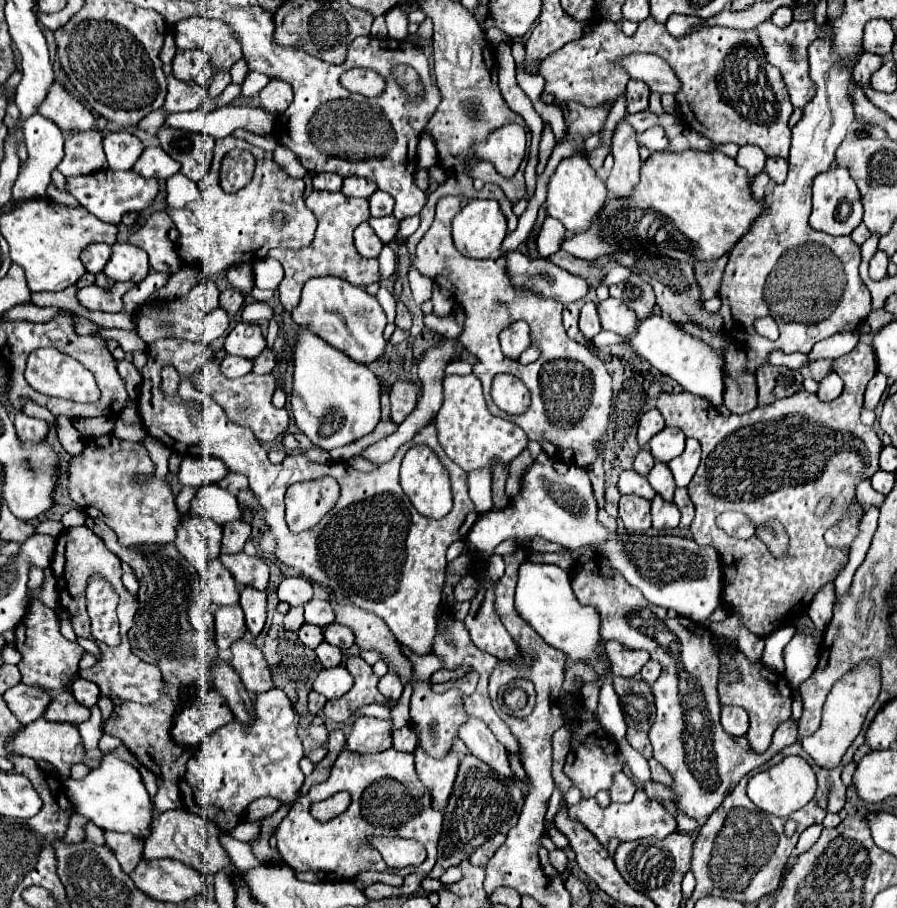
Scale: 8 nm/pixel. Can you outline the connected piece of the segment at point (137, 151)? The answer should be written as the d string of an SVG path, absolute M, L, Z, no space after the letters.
M116 131L104 137L104 153L108 157L110 169L130 171L138 157L142 155L142 151L144 143L128 131Z

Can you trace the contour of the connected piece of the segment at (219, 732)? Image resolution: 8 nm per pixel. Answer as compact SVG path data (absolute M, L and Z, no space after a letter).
M270 689L266 693L256 695L256 719L252 725L242 725L238 721L232 721L220 729L216 729L212 735L208 735L194 751L192 759L186 765L186 775L180 781L180 793L182 793L182 809L198 815L202 819L208 819L220 827L222 833L232 833L232 829L242 823L246 807L260 797L278 797L282 803L294 803L298 797L298 791L304 783L304 773L298 767L298 761L304 757L302 741L296 733L298 729L298 713L294 711L290 699L282 689Z

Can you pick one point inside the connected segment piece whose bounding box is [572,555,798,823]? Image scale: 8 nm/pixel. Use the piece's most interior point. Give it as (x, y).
(706, 763)

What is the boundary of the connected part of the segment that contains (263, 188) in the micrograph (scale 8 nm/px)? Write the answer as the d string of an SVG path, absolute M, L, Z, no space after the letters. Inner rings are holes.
M236 137L216 139L210 173L206 179L198 181L198 189L202 193L202 207L204 207L202 231L210 247L210 263L202 269L206 277L220 275L222 271L226 271L226 267L232 267L234 263L256 263L260 259L266 259L268 249L272 247L302 249L310 245L314 239L316 217L304 205L304 181L286 175L274 161L272 153L262 151L260 147L254 147L242 139L236 139ZM234 147L248 149L256 159L256 169L254 169L252 181L246 187L236 191L236 195L228 195L222 191L218 175L220 175L222 157L226 155L226 151ZM274 213L284 215L282 229L274 229L274 223L272 223Z

